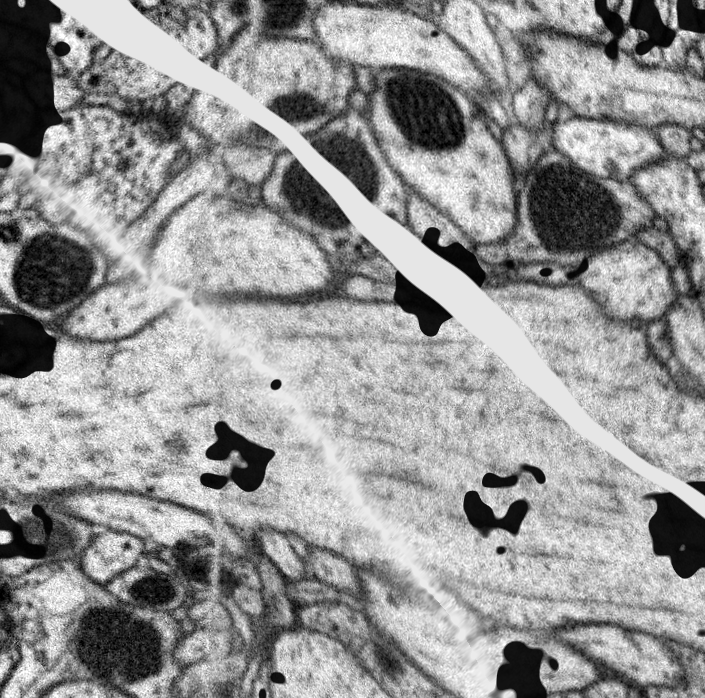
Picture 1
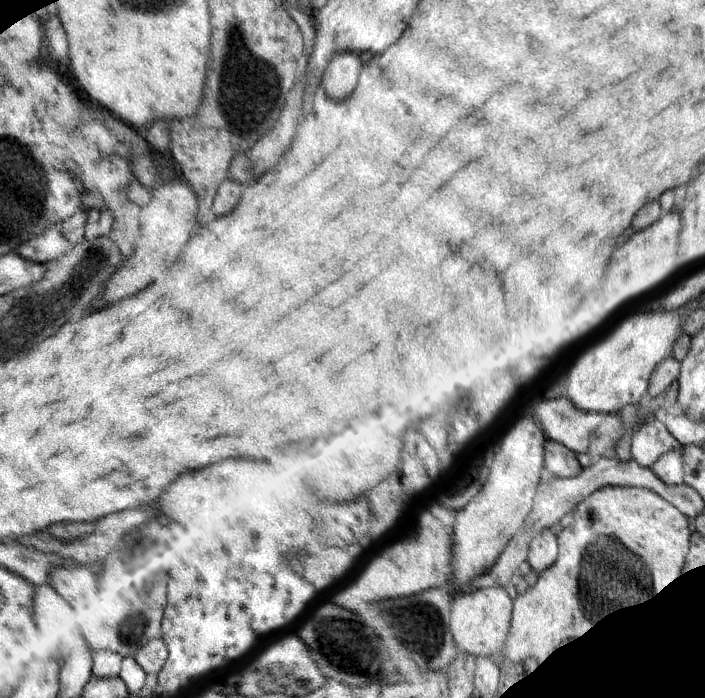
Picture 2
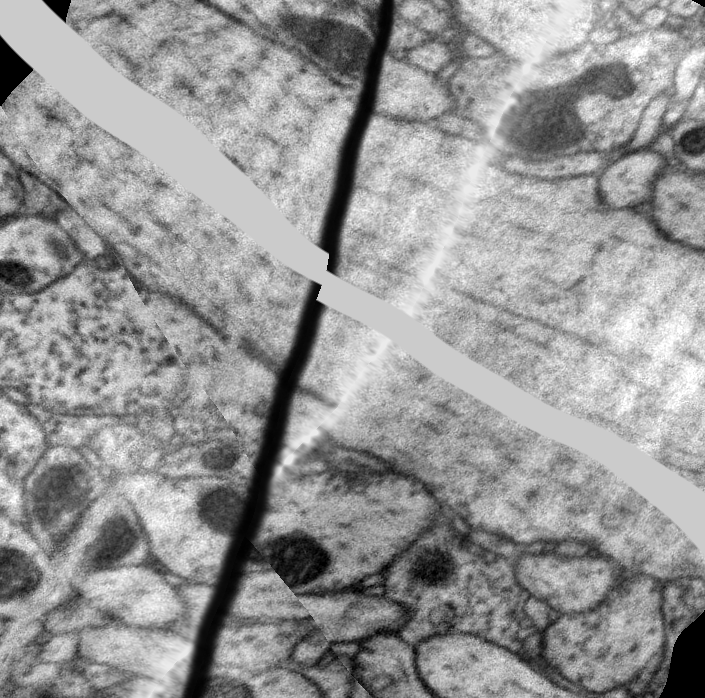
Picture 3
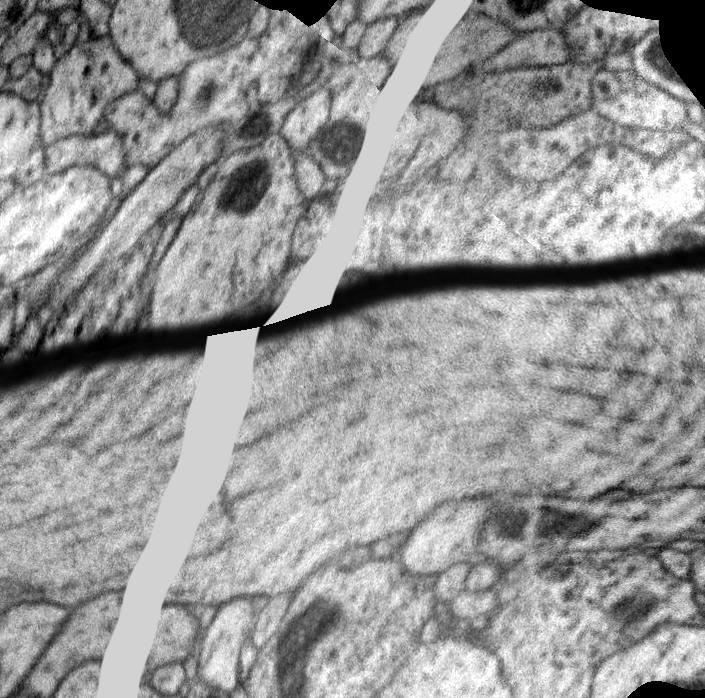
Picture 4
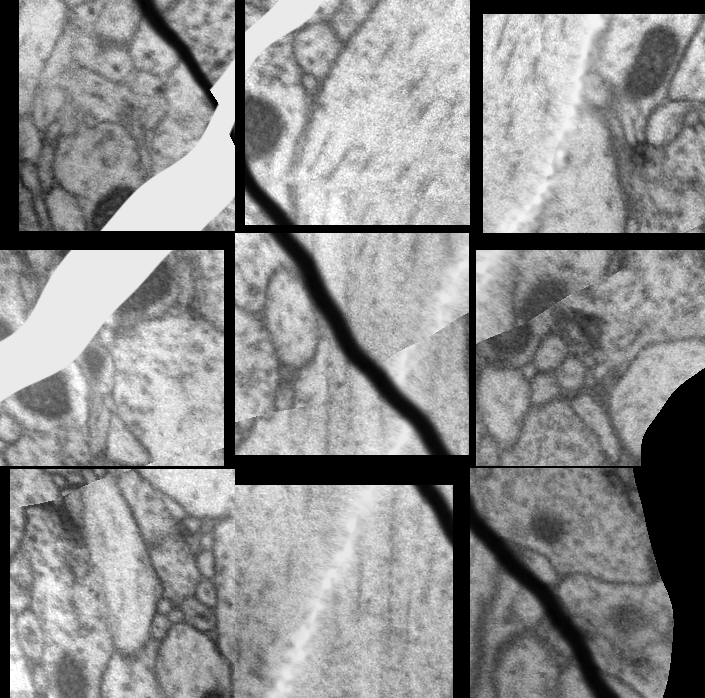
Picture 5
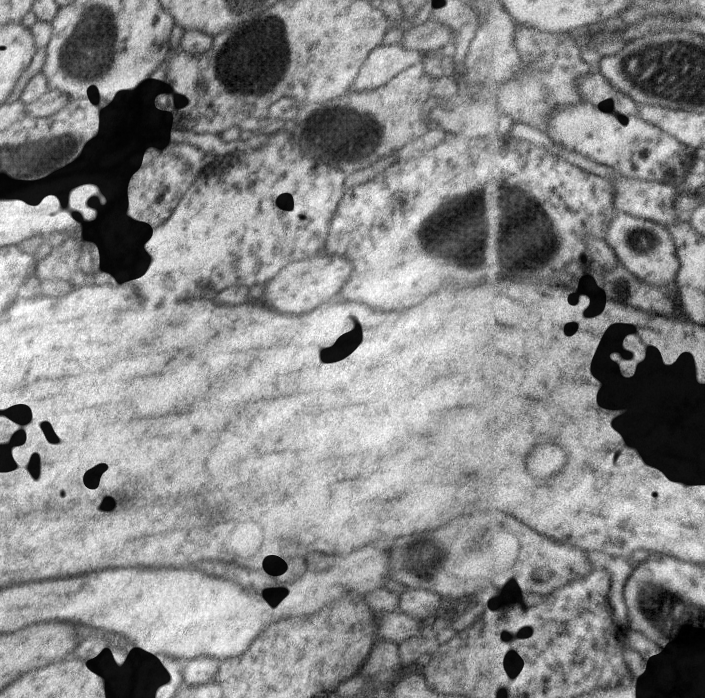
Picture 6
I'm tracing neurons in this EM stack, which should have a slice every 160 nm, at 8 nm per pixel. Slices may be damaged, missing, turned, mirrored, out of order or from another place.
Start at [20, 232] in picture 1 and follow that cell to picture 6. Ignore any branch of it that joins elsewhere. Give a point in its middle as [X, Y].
[645, 248]

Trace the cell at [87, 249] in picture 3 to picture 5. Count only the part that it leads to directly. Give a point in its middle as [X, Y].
[317, 45]

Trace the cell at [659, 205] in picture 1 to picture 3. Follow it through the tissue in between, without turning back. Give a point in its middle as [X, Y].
[623, 642]

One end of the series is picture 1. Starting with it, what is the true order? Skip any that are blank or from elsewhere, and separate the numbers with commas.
1, 2, 3, 4, 5, 6

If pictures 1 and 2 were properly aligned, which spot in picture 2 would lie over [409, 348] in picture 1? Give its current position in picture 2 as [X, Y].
[430, 333]

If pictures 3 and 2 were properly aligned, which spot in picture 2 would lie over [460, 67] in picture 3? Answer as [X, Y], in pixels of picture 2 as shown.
[178, 148]

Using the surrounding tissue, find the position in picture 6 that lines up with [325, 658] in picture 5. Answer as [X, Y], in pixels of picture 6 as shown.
[74, 451]

